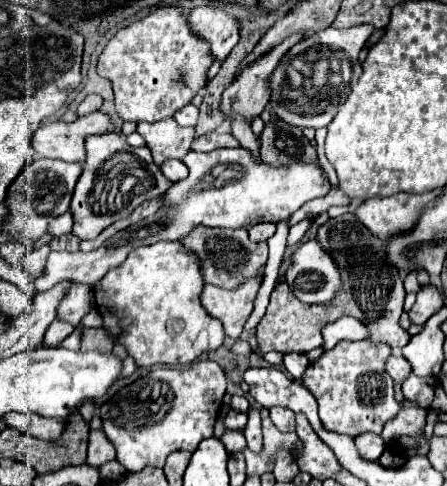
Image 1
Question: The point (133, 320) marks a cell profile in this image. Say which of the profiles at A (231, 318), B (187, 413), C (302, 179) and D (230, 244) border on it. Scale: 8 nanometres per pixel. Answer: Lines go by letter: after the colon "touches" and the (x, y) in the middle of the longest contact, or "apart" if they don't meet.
A: touches (209, 312)
B: touches (178, 364)
C: touches (129, 254)
D: touches (198, 260)

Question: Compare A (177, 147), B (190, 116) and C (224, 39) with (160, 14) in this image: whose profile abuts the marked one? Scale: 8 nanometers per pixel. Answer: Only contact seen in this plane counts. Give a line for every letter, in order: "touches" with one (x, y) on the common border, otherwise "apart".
A: touches (154, 122)
B: touches (181, 108)
C: touches (199, 36)

